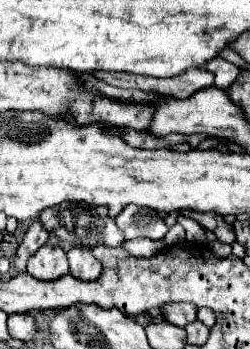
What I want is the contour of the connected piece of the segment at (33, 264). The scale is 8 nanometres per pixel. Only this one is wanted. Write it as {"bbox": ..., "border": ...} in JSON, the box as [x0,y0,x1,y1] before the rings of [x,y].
{"bbox":[27,246,69,280],"border":[[[41,246],[39,252],[35,252],[27,262],[27,274],[31,274],[37,280],[55,280],[69,272],[67,256],[61,246]]]}

